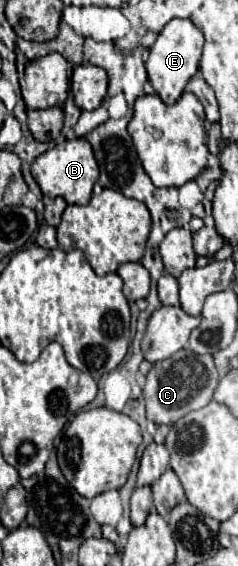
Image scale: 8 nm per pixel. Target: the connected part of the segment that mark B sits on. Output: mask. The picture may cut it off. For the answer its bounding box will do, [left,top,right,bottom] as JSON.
[32,138,98,204]

